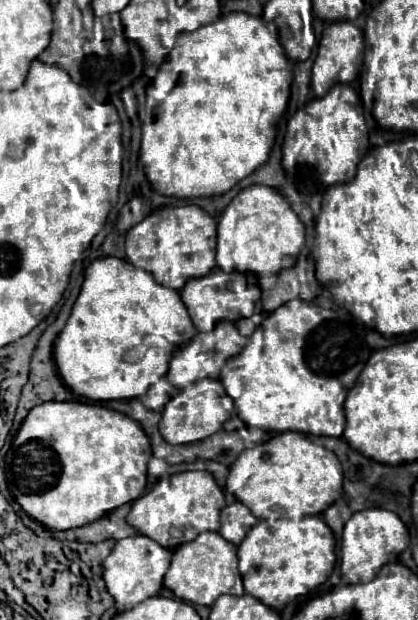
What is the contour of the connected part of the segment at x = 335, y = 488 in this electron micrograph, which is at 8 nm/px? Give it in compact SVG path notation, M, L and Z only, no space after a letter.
M279 433L273 439L245 449L229 469L227 491L249 505L257 519L319 515L343 493L343 469L337 455L303 433Z

